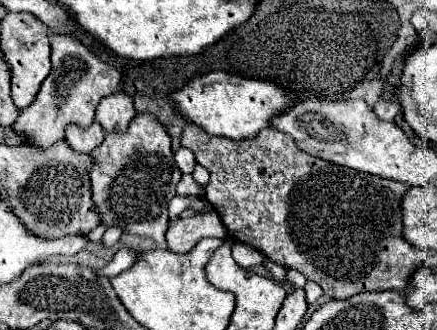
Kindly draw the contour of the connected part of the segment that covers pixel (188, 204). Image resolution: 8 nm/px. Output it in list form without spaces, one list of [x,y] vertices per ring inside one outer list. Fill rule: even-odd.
[[[177,195],[177,197],[173,197],[171,203],[169,203],[169,219],[179,217],[185,209],[202,211],[207,203],[207,201],[202,201],[197,199],[197,197],[193,197],[193,195]]]

